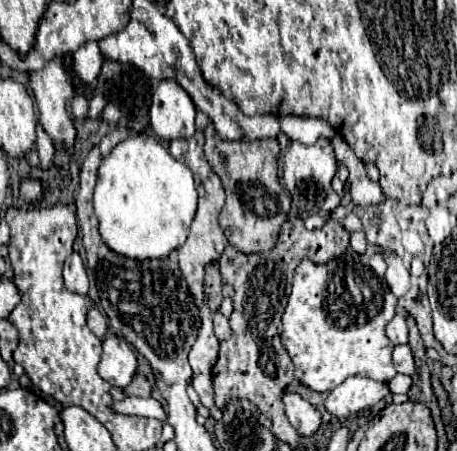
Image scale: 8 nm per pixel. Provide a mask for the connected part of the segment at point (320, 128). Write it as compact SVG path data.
M280 116L280 128L290 140L302 144L314 144L318 138L334 138L336 130L320 118L300 118L300 116Z

